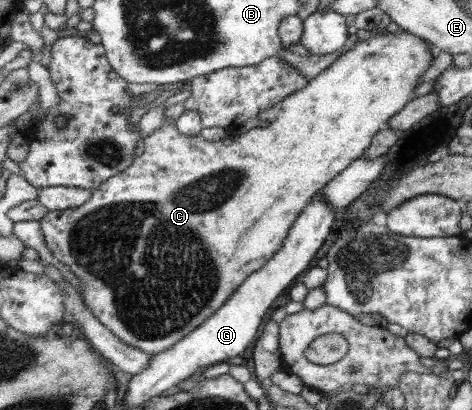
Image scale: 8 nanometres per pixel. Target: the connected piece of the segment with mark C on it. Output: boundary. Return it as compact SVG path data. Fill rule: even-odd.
M399 28L395 33L375 35L367 41L357 41L353 49L339 55L337 60L317 77L309 80L309 83L306 83L299 92L285 97L272 108L264 109L259 113L258 118L269 121L267 127L255 127L237 136L228 135L217 142L209 141L208 138L200 135L186 136L176 128L174 120L165 120L158 129L155 129L155 132L143 138L142 155L137 157L124 173L119 173L104 181L81 207L49 211L43 219L38 221L45 243L57 263L65 263L71 269L71 273L79 277L81 287L83 287L84 302L107 329L126 344L141 349L150 357L163 353L173 347L173 344L177 344L177 341L184 339L193 329L200 327L217 309L224 307L237 288L252 273L260 271L276 255L277 251L280 251L291 231L291 225L296 223L297 217L308 207L311 197L317 195L321 185L329 183L329 180L339 175L353 161L362 158L371 147L376 133L387 128L387 121L393 115L397 115L414 98L413 91L419 87L421 75L431 67L434 55L435 53L429 51L427 40Z

